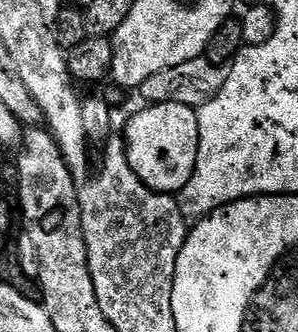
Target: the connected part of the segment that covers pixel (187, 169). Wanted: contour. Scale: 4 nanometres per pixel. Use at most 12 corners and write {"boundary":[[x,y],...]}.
{"boundary":[[148,104],[122,133],[147,188],[178,194],[198,158],[197,109]]}

